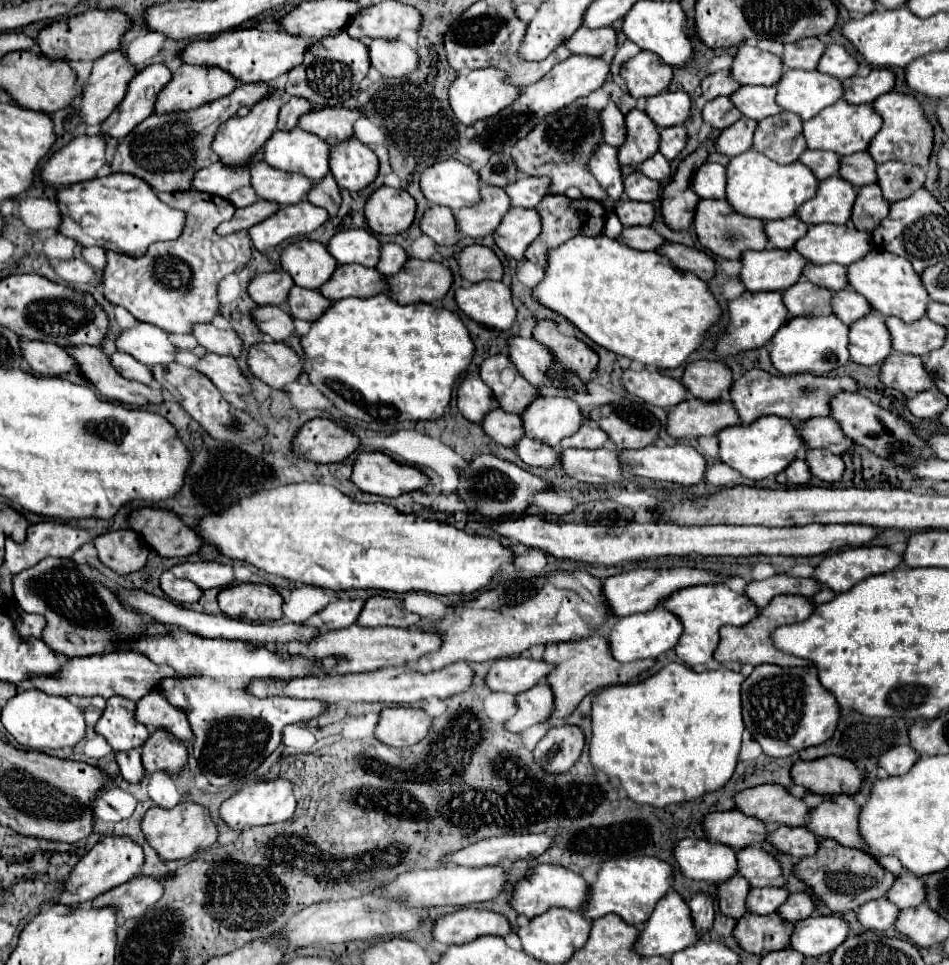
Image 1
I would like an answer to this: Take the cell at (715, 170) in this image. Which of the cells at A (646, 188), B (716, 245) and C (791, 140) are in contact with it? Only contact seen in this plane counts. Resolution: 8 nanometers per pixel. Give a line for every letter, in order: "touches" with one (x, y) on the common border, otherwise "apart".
A: apart
B: touches (712, 198)
C: apart

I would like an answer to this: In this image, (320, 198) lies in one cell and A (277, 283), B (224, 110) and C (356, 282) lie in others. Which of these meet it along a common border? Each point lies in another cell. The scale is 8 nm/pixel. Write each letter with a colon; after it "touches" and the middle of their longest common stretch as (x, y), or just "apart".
A: apart
B: apart
C: apart

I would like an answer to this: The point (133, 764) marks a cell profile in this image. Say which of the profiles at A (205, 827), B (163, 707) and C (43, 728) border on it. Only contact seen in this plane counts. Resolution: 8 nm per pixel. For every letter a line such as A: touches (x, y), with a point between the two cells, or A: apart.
A: apart
B: apart
C: apart

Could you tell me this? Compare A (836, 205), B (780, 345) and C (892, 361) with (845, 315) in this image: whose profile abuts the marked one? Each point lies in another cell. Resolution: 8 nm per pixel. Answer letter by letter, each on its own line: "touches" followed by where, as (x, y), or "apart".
A: apart
B: touches (839, 319)
C: apart

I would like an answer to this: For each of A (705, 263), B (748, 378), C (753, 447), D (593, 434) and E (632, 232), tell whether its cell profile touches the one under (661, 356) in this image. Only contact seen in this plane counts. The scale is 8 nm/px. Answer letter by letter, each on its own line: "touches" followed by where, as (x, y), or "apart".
A: touches (678, 268)
B: apart
C: apart
D: apart
E: touches (633, 247)

